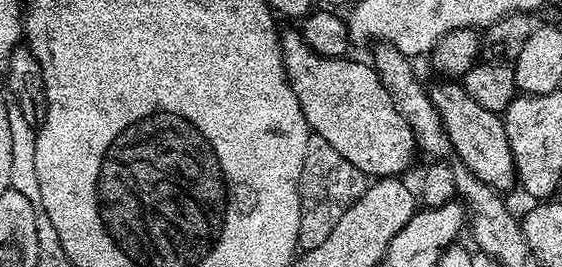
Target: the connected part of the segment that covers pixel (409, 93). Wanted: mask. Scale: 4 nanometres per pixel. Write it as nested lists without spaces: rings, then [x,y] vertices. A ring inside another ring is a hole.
[[[380,43],[375,48],[376,54],[370,57],[371,64],[382,79],[382,87],[386,87],[390,99],[394,99],[394,107],[398,107],[402,119],[406,119],[406,123],[410,123],[419,152],[421,154],[429,153],[429,158],[432,159],[451,158],[453,156],[452,144],[446,135],[446,127],[442,123],[440,113],[434,107],[426,85],[424,89],[423,83],[416,78],[416,73],[412,70],[413,62],[392,45]]]

